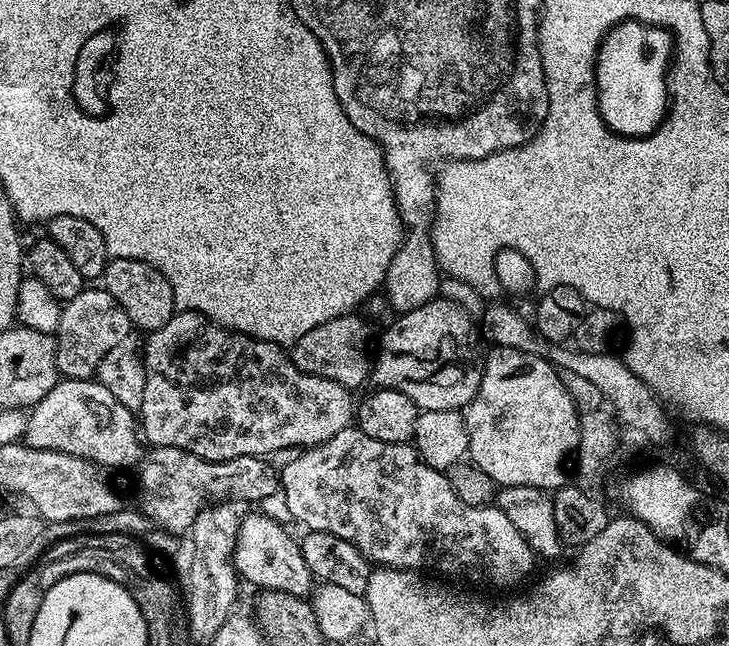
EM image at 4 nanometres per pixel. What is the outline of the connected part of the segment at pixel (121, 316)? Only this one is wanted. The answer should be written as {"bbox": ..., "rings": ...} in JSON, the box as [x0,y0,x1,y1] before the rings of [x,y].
{"bbox":[54,287,129,380],"rings":[[[85,287],[84,291],[78,294],[78,298],[67,301],[60,310],[60,321],[54,335],[56,361],[61,377],[69,380],[93,379],[102,357],[129,334],[126,310],[122,310],[122,306],[118,306],[118,302],[114,302],[114,298],[110,298],[110,294],[104,291],[103,287]]]}

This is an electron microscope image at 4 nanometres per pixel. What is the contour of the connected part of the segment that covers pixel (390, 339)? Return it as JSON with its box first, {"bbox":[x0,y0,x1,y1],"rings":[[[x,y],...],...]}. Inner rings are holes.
{"bbox":[370,298,482,410],"rings":[[[437,298],[418,306],[416,310],[397,315],[380,336],[380,353],[375,353],[370,380],[376,388],[389,388],[406,394],[415,402],[417,409],[463,410],[476,396],[480,385],[482,356],[472,345],[472,320],[464,308],[452,300]]]}

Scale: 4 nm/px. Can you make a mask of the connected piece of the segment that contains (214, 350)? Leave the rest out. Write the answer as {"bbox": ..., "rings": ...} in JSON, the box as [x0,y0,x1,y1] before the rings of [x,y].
{"bbox":[138,310,354,460],"rings":[[[187,310],[177,311],[158,330],[147,333],[142,344],[142,355],[144,358],[144,369],[146,370],[146,390],[142,393],[142,406],[138,413],[138,424],[142,429],[142,436],[149,445],[155,447],[177,447],[178,450],[189,451],[198,458],[206,460],[230,460],[242,458],[243,456],[257,456],[258,454],[270,454],[274,450],[286,450],[287,448],[312,448],[315,444],[326,442],[334,438],[344,428],[349,427],[354,420],[353,393],[342,387],[338,382],[330,378],[318,378],[298,370],[294,366],[289,353],[279,344],[271,344],[269,340],[255,340],[252,336],[244,336],[240,332],[234,332],[230,328],[224,328],[216,324],[209,316],[203,316],[201,312],[190,312]]]}

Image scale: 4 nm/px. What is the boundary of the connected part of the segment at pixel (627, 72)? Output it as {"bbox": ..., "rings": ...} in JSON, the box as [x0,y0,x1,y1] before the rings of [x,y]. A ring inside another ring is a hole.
{"bbox":[588,16,680,144],"rings":[[[620,16],[620,20],[612,20],[612,24],[600,32],[598,42],[598,48],[592,48],[588,72],[592,84],[592,108],[600,110],[608,136],[612,136],[612,140],[628,140],[628,144],[656,140],[656,136],[668,128],[668,120],[678,114],[676,92],[672,92],[672,72],[676,72],[676,60],[680,60],[676,28],[672,28],[672,24],[660,24],[660,20],[644,20],[644,16]]]}

